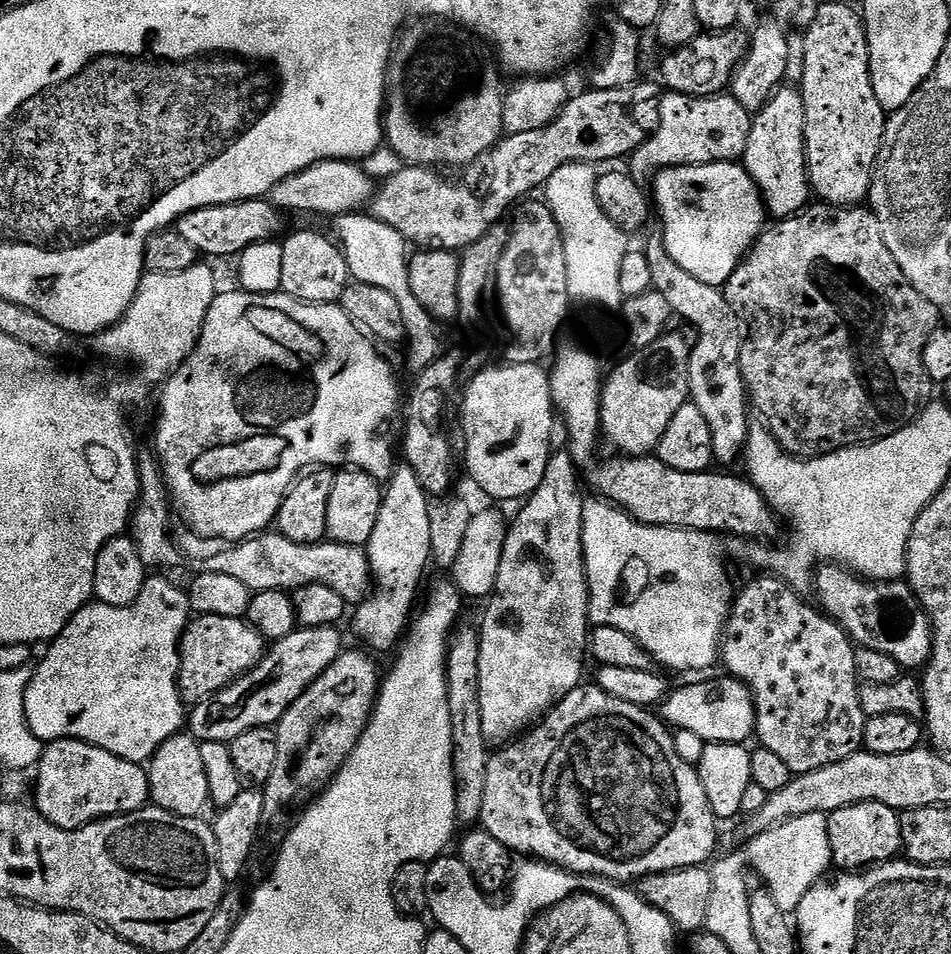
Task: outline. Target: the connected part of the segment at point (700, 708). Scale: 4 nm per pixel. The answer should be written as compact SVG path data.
M731 678L704 680L685 688L669 691L658 712L665 724L673 729L685 728L698 734L705 744L744 744L753 739L756 730L756 704L752 692L741 682Z

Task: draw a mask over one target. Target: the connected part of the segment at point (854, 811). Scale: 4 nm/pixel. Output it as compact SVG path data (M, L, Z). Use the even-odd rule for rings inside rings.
M862 802L827 813L832 862L840 870L863 870L887 864L901 855L902 826L900 812L882 802Z

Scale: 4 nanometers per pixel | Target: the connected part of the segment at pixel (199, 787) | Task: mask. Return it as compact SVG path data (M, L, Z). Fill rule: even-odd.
M191 734L170 737L152 756L147 765L148 790L153 805L179 816L199 817L204 807L209 807L212 791L202 763L201 741Z

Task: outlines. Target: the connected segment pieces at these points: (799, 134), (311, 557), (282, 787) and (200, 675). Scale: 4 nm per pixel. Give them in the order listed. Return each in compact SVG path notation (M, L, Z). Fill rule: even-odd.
M780 87L763 110L753 115L750 142L746 142L742 163L758 186L767 215L773 221L787 220L809 207L814 193L808 180L806 162L804 99L795 87Z
M265 530L259 536L249 536L247 540L233 543L225 548L228 548L225 552L216 552L209 558L206 564L207 571L230 574L230 578L238 578L238 582L244 583L253 594L266 590L291 593L302 586L321 584L330 586L330 590L334 590L334 594L338 594L344 600L345 605L357 606L368 599L374 588L371 566L368 565L368 554L364 548L331 542L299 544L290 542L290 538L280 535L275 530Z
M361 651L341 652L340 657L326 666L324 673L275 725L278 762L274 762L274 774L270 774L268 783L262 789L264 811L269 817L286 811L299 800L307 801L308 792L316 794L327 788L362 738L376 707L376 697L380 694L382 672L376 669L375 662L370 658L372 656L367 651Z
M197 615L189 619L188 629L180 639L180 673L176 685L185 705L195 706L209 700L218 690L245 676L256 666L266 651L264 635L244 618Z

